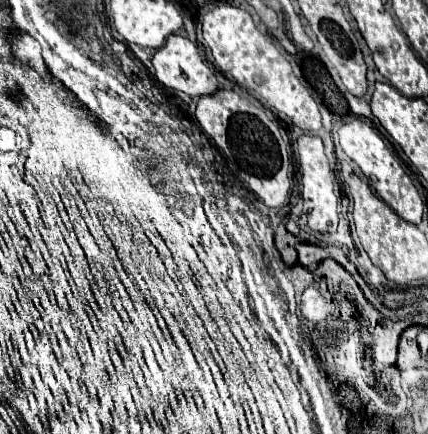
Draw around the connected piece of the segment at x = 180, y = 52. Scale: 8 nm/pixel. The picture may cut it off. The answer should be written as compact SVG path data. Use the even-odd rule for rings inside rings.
M171 35L165 45L153 55L153 67L155 67L155 77L171 89L183 91L191 97L201 97L201 95L211 95L217 91L217 79L215 73L211 69L211 65L201 57L199 47L195 43L191 43L187 37L183 35Z

